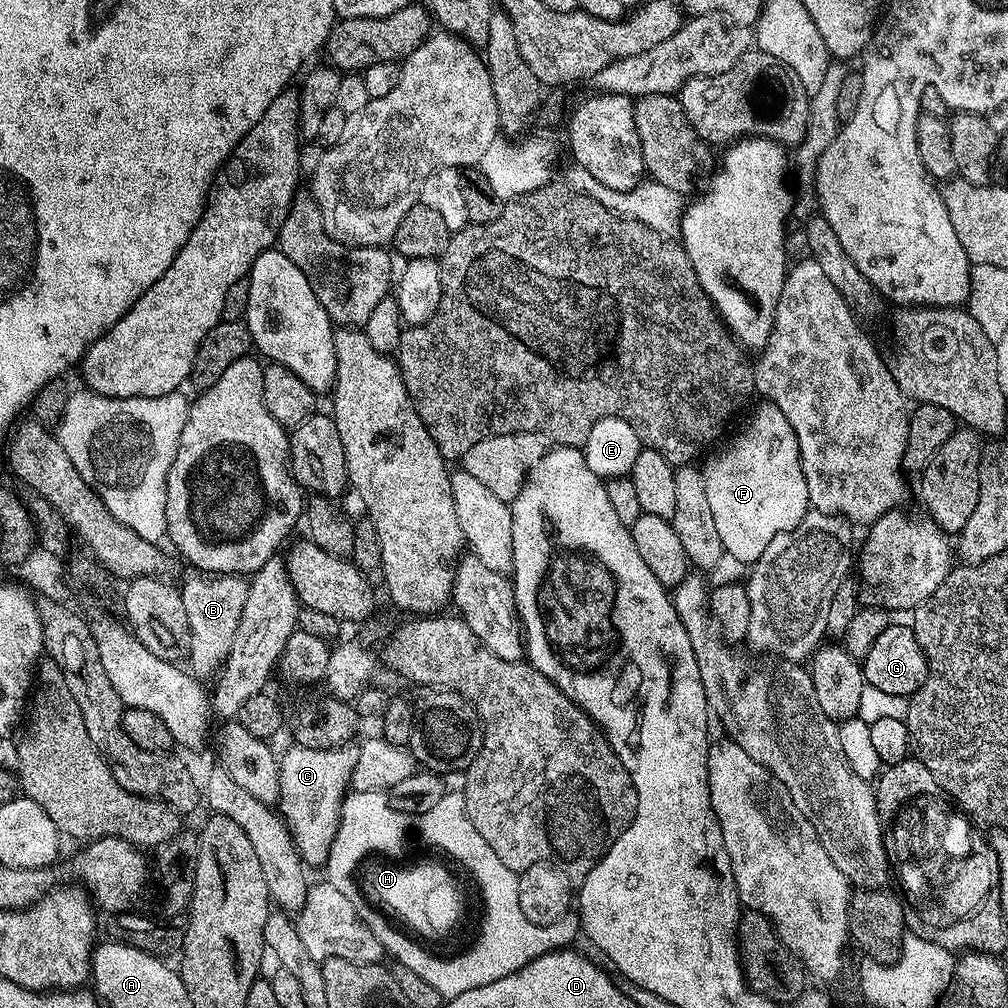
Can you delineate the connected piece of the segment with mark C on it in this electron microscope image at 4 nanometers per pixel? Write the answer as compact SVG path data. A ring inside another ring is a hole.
M291 745L286 754L281 755L279 766L279 796L276 806L279 815L283 818L288 832L291 834L295 848L299 850L301 861L307 866L323 867L329 858L330 848L337 830L340 828L341 806L349 791L353 767L358 764L357 745L344 745L340 748L322 750L321 748L306 748L300 745Z

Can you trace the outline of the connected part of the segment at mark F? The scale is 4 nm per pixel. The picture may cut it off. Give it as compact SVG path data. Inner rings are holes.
M764 402L761 405L753 414L748 429L725 452L710 457L702 464L706 499L710 502L718 538L722 538L725 552L734 554L734 558L749 566L755 564L758 558L762 558L762 550L770 546L775 536L797 528L802 518L810 511L806 478L802 474L794 426L790 426L786 414L782 414L782 410L778 410L776 404Z

